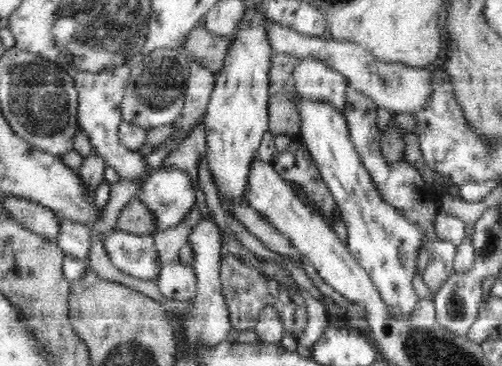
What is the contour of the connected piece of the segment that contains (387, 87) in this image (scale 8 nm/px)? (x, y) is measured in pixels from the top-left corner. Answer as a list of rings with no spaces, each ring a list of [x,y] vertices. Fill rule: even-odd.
[[[271,19],[266,25],[268,25],[266,32],[268,41],[270,41],[268,44],[275,54],[288,53],[296,57],[297,62],[310,57],[324,61],[331,69],[342,73],[348,79],[348,87],[369,96],[378,107],[384,107],[391,113],[415,114],[417,111],[421,111],[431,99],[431,91],[433,91],[432,71],[401,63],[383,63],[357,42],[339,40],[333,37],[325,39],[322,35],[319,37],[303,35],[293,28],[283,26],[283,24]]]

